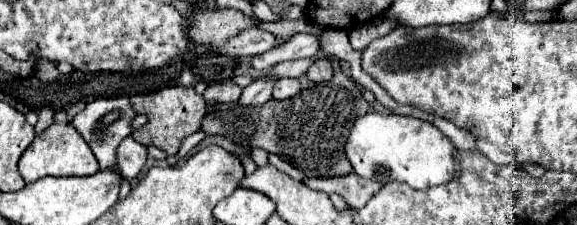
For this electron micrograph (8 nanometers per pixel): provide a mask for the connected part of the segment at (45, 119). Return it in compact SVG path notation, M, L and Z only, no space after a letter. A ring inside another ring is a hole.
M43 107L41 111L39 111L39 121L37 121L37 125L35 125L35 133L39 135L43 129L47 129L49 125L53 123L53 109L51 107Z

